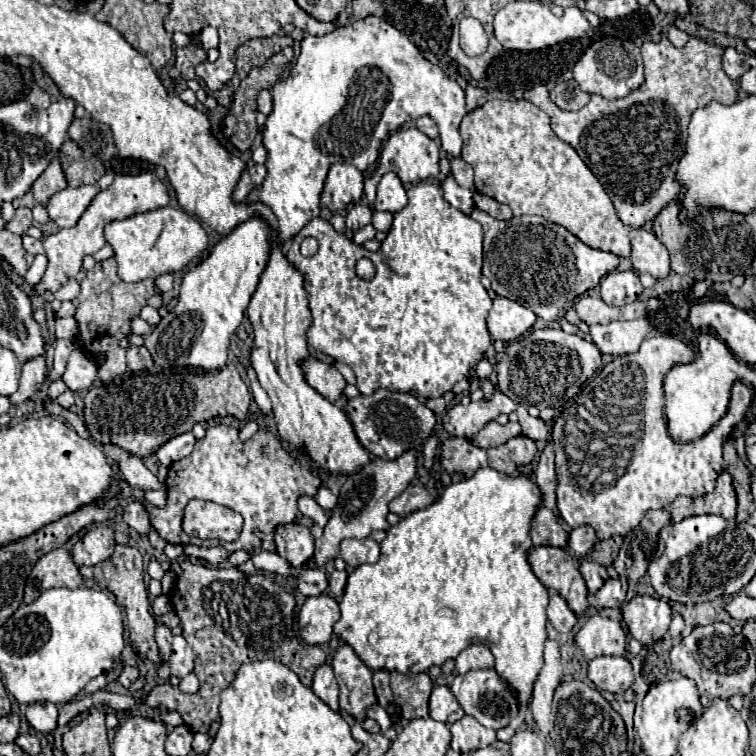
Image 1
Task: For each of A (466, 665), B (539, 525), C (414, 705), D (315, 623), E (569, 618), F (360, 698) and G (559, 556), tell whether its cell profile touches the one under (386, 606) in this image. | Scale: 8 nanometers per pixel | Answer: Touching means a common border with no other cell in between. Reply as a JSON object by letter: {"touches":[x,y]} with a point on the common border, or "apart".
{"A":{"touches":[480,644]},"B":{"touches":[529,524]},"C":{"touches":[408,674]},"D":{"touches":[337,620]},"E":{"touches":[547,606]},"F":{"touches":[357,656]},"G":{"touches":[533,571]}}

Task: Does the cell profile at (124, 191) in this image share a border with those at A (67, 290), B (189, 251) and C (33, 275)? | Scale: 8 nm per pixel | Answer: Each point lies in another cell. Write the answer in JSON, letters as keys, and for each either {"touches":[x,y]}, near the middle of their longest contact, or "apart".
{"A":{"touches":[63,284]},"B":{"touches":[129,217]},"C":{"touches":[45,269]}}

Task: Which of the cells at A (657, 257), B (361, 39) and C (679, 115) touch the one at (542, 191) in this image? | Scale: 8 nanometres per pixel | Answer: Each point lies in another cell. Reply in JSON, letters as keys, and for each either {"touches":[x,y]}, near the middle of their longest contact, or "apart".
{"A":{"touches":[630,243]},"B":{"touches":[460,135]},"C":{"touches":[579,157]}}

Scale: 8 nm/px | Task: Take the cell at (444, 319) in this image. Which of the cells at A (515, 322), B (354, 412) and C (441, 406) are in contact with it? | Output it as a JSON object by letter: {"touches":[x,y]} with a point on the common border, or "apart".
{"A":{"touches":[486,322]},"B":{"touches":[394,391]},"C":{"touches":[438,397]}}

